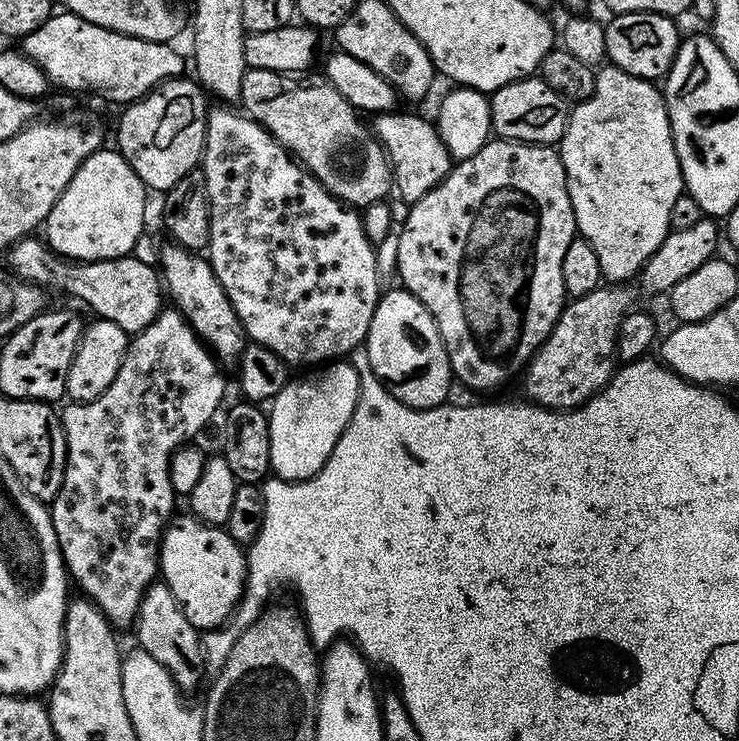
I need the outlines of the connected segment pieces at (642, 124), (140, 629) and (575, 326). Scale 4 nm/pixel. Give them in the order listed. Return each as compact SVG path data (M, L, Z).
M604 66L596 72L594 94L579 101L569 111L568 125L564 128L558 151L566 170L577 233L594 246L605 281L628 282L668 237L672 228L670 210L685 191L663 91L653 81L639 80L620 68Z
M154 582L146 590L140 603L140 609L134 621L136 628L135 643L163 666L172 675L177 689L189 694L200 684L200 679L206 673L204 662L204 646L201 633L188 621L183 607L174 598L174 594L163 582Z
M601 286L590 294L569 299L554 330L523 369L525 397L542 408L557 410L578 408L594 398L612 380L618 328L633 308L628 286Z

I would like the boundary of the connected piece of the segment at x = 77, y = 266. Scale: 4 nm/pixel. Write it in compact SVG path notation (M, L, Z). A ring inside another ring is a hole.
M36 238L18 240L7 249L7 267L12 275L39 284L45 290L68 291L82 303L89 304L99 319L114 322L114 326L122 326L122 330L129 334L146 330L146 326L150 326L165 307L166 296L157 269L139 260L136 254L119 256L117 260L69 262L65 257L57 256L43 239L32 239Z

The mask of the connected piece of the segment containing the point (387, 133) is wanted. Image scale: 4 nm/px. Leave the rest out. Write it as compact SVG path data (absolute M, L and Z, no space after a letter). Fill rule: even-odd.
M393 110L387 114L375 117L376 129L374 135L388 154L388 162L392 165L392 183L394 192L403 203L411 206L422 198L438 182L448 176L450 155L447 146L437 132L435 123L431 119L423 120L420 116L411 116L408 112Z

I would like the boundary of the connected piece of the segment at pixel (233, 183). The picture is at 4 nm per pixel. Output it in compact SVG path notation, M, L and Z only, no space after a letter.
M216 106L208 113L208 129L204 135L204 155L202 167L206 194L208 195L208 217L210 218L210 238L206 249L206 259L211 264L218 282L222 282L222 290L226 290L226 298L230 298L230 306L234 306L234 314L244 327L245 337L253 344L266 346L278 358L282 358L289 366L295 364L323 365L325 362L339 361L357 351L367 341L370 330L370 318L374 318L376 303L382 295L382 277L376 265L376 250L366 238L364 224L360 221L360 212L355 207L340 203L320 183L310 175L300 163L288 155L288 151L258 121L239 111L231 112L231 107Z

